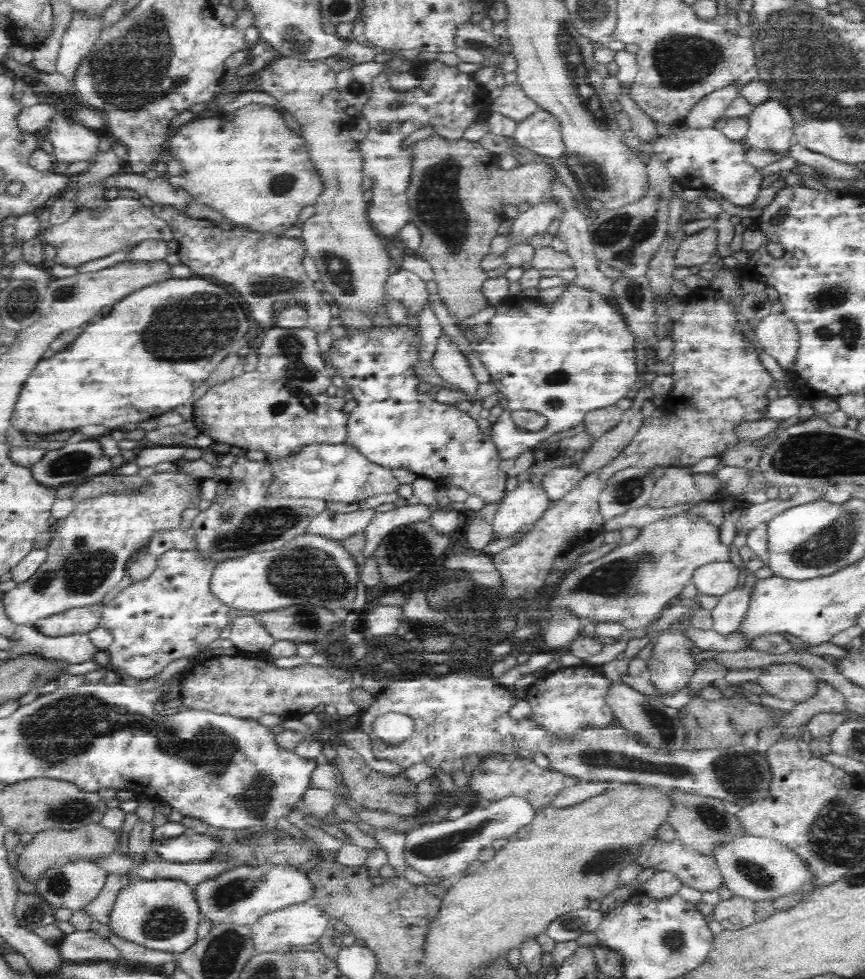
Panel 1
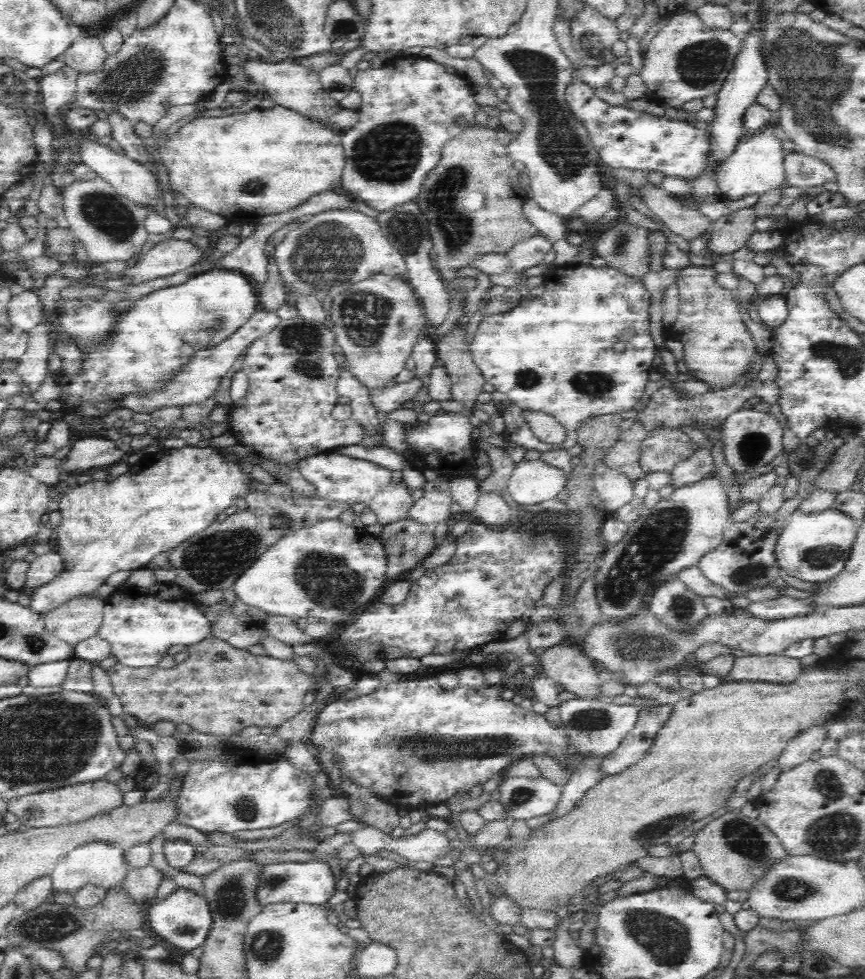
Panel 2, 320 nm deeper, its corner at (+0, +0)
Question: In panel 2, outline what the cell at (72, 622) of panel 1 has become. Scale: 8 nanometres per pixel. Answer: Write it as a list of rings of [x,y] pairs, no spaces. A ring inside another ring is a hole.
[[[82,597],[64,604],[46,615],[45,629],[56,638],[76,646],[88,637],[98,635],[105,601]]]

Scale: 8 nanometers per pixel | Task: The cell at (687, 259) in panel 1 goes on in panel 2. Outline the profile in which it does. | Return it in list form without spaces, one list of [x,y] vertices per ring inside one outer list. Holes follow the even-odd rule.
[[[757,203],[713,222],[710,240],[705,243],[708,246],[707,250],[721,256],[740,250],[745,246],[748,237],[756,231],[753,220],[759,216],[761,211],[761,207]]]

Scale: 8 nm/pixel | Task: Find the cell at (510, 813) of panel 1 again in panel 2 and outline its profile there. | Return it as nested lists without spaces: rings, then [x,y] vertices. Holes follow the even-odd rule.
[[[542,775],[539,779],[504,776],[497,788],[500,790],[500,799],[497,802],[504,809],[502,821],[509,826],[515,824],[518,820],[526,821],[554,812],[562,795],[562,786],[542,777]]]

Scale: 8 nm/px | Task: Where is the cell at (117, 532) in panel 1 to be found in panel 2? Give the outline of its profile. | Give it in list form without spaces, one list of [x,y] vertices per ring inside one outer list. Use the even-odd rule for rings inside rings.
[[[186,445],[180,449],[164,449],[162,456],[152,466],[137,468],[108,483],[103,477],[95,475],[92,481],[70,488],[64,494],[60,494],[57,486],[52,488],[50,502],[58,504],[57,510],[62,516],[56,528],[58,545],[55,551],[63,560],[63,568],[52,580],[32,590],[30,610],[46,615],[72,600],[90,597],[92,592],[106,584],[106,578],[114,572],[147,568],[156,554],[173,549],[206,530],[220,513],[234,504],[236,498],[243,498],[248,491],[253,490],[250,476],[244,474],[240,462],[226,462],[212,446]]]

